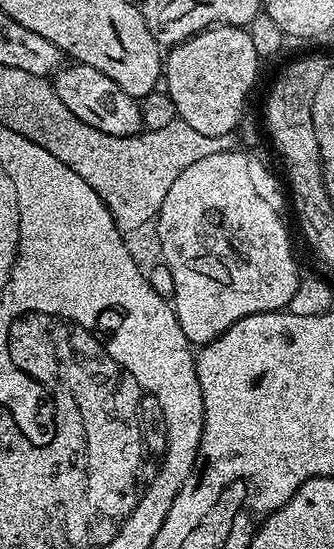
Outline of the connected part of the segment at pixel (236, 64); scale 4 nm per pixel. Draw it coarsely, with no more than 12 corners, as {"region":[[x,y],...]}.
{"region":[[214,25],[167,50],[177,118],[240,124],[262,59],[247,28]]}

